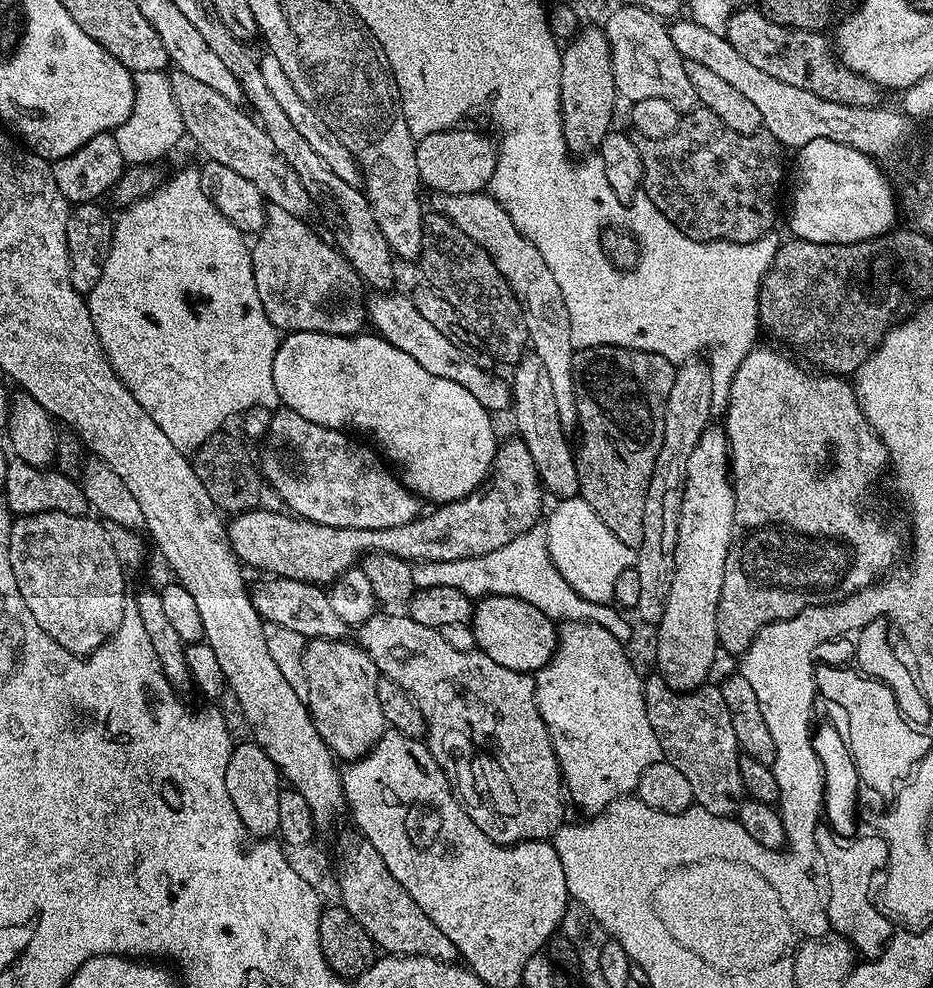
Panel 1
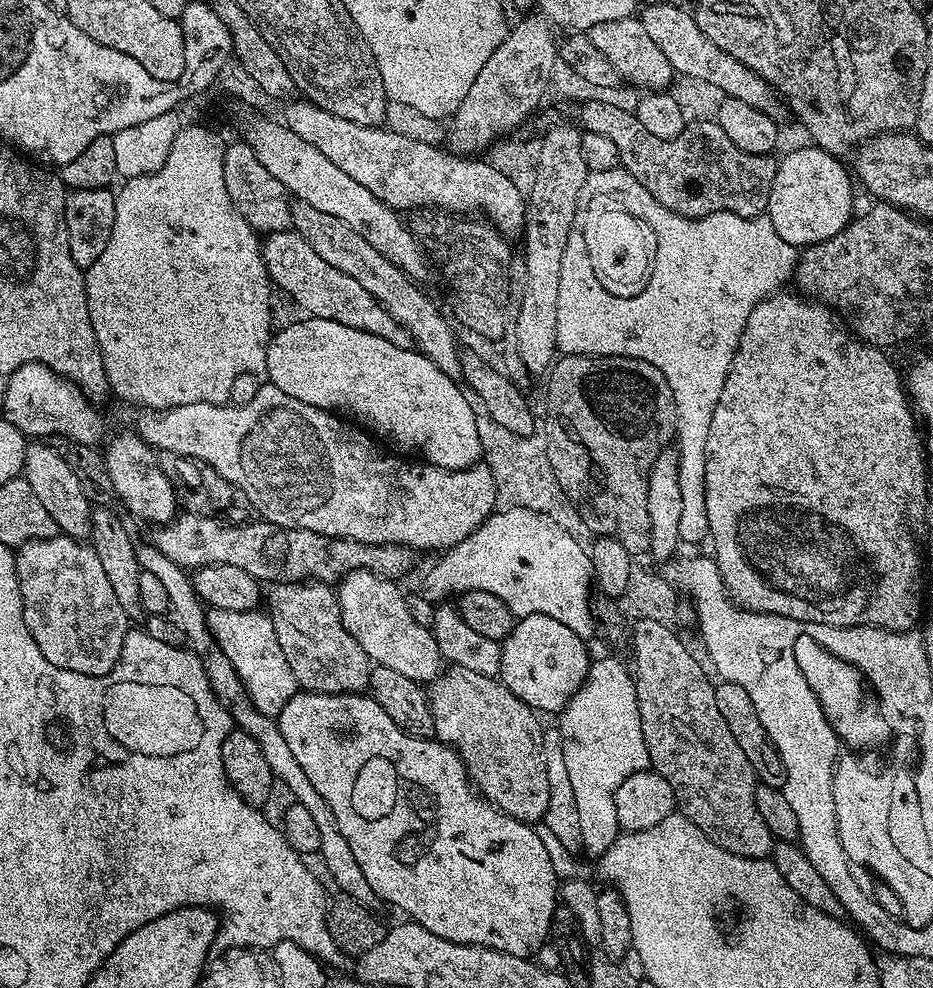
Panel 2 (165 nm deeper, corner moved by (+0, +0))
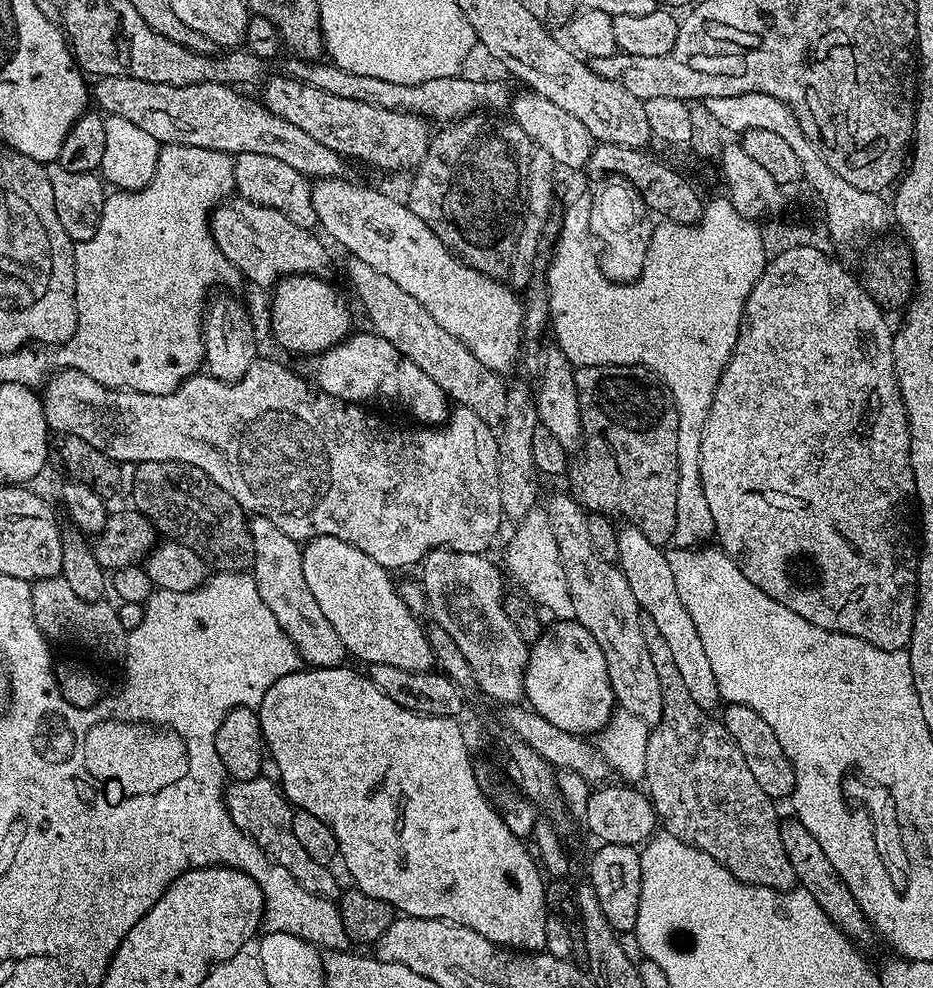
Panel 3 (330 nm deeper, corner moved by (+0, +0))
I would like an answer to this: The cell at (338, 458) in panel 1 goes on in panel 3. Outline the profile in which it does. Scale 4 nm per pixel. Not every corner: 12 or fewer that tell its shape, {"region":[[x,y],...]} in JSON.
{"region":[[258,358],[233,384],[62,368],[49,429],[200,468],[389,570],[487,553],[498,436],[392,428]]}

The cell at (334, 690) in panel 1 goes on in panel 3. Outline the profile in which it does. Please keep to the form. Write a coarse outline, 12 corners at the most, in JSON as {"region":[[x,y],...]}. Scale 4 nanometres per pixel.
{"region":[[253,515],[251,575],[262,602],[313,668],[345,663],[318,610],[302,548]]}

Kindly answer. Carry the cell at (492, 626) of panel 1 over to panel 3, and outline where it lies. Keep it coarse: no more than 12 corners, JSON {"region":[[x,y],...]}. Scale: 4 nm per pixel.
{"region":[[576,619],[528,649],[524,700],[591,737],[616,704],[606,654]]}

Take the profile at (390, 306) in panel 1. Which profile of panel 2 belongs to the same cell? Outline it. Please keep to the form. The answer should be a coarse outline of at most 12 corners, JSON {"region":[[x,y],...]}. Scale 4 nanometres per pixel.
{"region":[[270,232],[268,279],[317,316],[394,346],[407,328],[299,232]]}

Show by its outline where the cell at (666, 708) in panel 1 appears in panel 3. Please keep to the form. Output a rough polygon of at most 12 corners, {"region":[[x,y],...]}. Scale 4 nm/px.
{"region":[[662,682],[642,781],[663,831],[747,884],[797,887],[777,805],[690,698]]}

